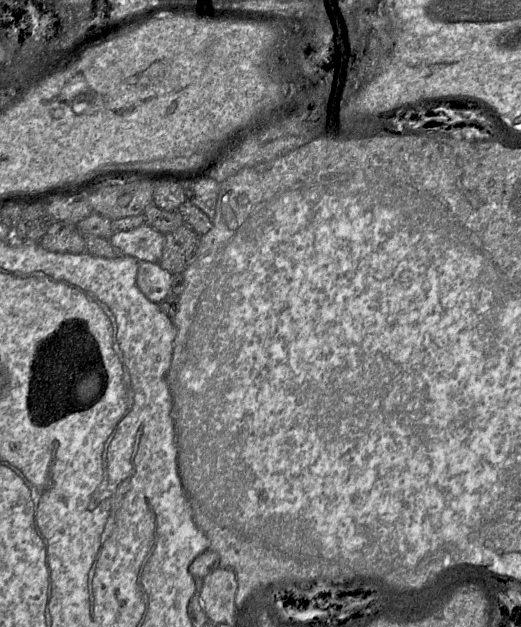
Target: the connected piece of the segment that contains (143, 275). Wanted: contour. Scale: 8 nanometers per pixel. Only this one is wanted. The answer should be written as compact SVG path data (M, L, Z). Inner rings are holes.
M140 261L137 273L137 286L153 303L164 299L171 291L172 274L159 263Z

